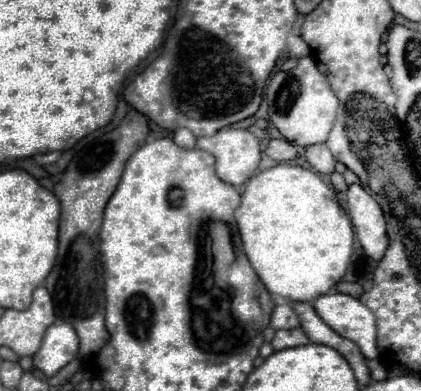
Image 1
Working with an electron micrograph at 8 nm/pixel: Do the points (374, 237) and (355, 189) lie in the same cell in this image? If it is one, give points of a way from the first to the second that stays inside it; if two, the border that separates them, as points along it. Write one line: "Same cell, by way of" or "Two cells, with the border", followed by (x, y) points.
Same cell, by way of (364, 198)

